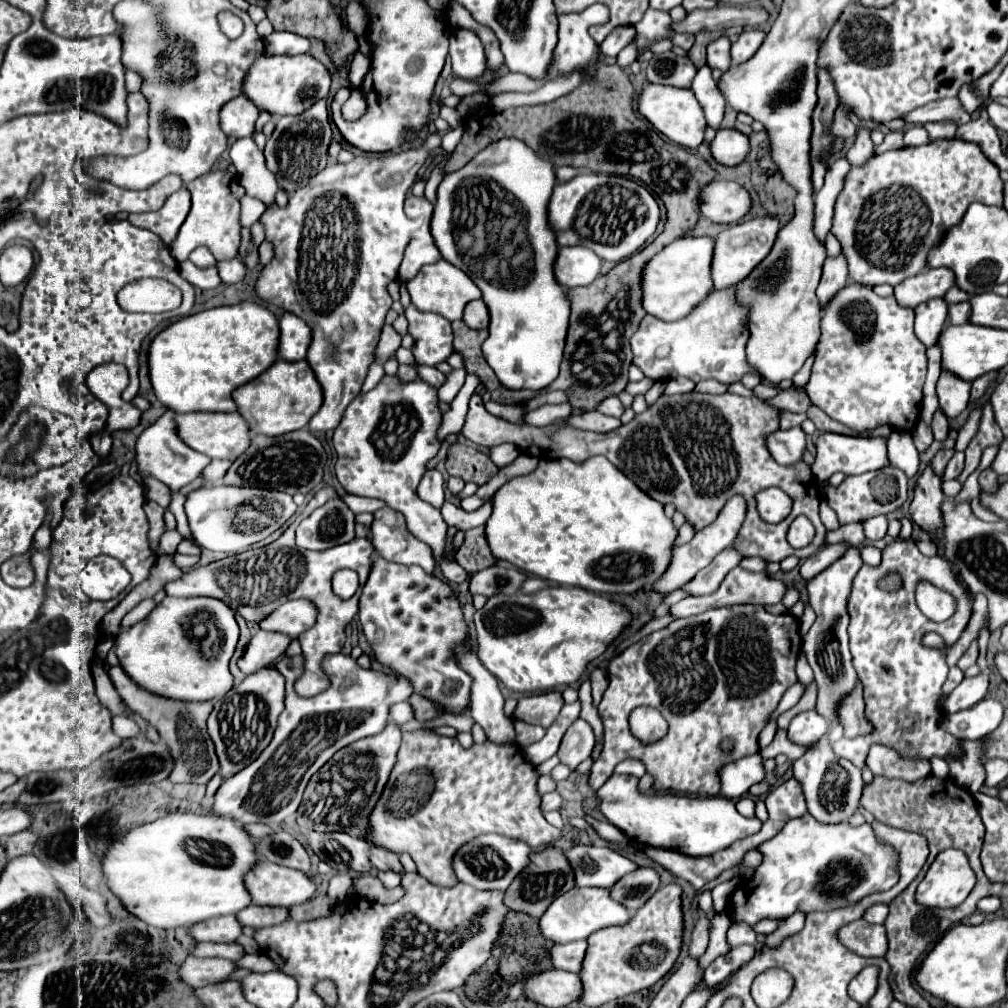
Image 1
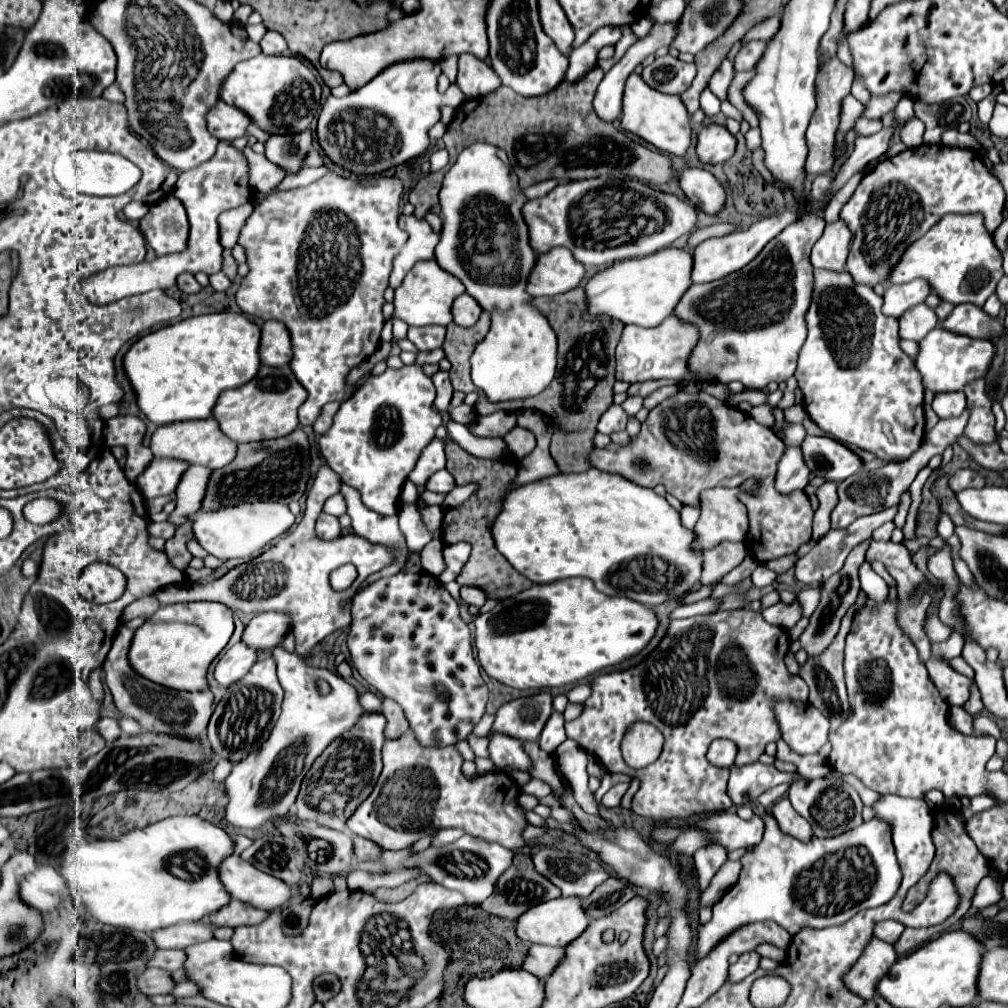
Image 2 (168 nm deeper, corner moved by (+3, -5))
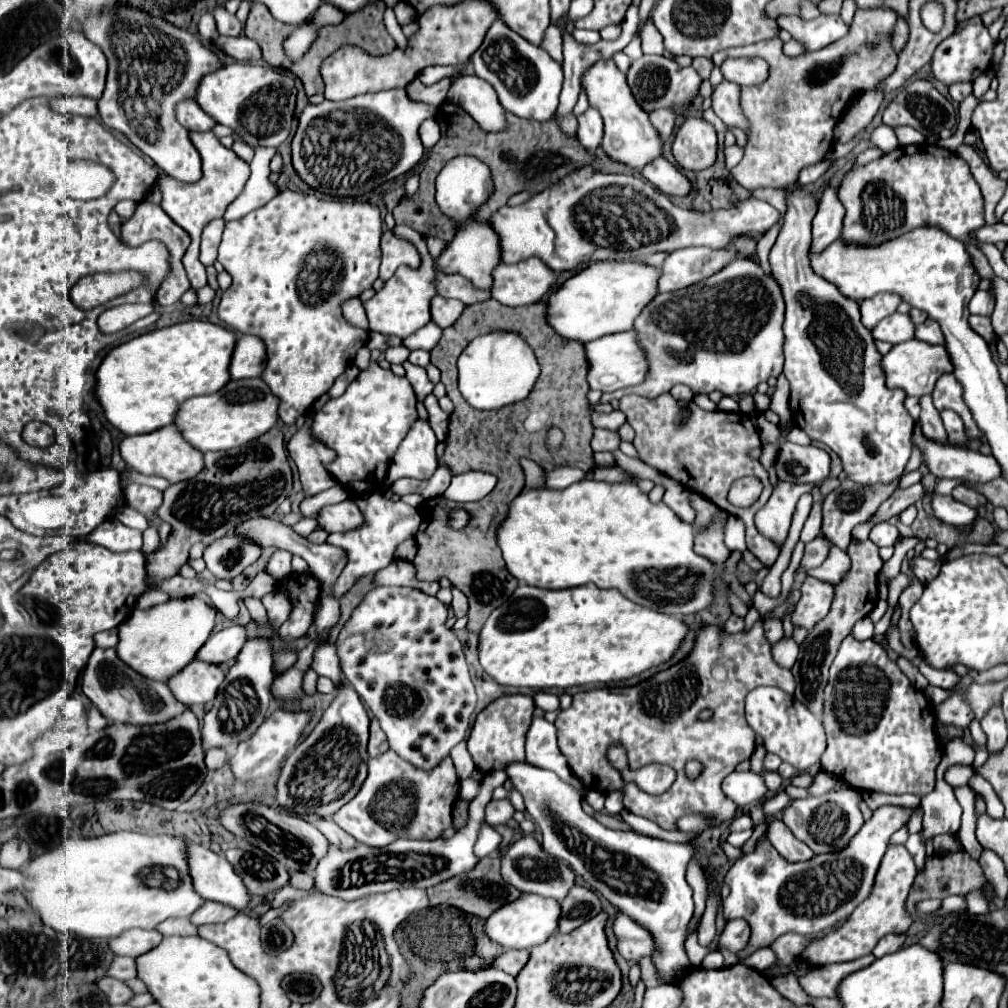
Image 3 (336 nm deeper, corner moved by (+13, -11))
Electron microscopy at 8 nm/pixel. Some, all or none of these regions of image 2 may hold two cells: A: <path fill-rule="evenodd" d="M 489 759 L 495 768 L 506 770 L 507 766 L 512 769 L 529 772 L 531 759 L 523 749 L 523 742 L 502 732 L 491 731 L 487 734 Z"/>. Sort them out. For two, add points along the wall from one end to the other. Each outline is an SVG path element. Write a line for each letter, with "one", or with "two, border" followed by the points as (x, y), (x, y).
A: one

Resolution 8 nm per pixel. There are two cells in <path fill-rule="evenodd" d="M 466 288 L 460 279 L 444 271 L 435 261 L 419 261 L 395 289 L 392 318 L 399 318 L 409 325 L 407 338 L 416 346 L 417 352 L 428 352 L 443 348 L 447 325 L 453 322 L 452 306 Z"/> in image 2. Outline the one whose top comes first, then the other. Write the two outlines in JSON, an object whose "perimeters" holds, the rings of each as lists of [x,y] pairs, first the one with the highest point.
{"perimeters":[[[[435,258],[431,261],[419,261],[404,278],[402,285],[395,289],[392,318],[399,318],[409,326],[415,327],[432,324],[447,326],[453,322],[452,306],[455,299],[465,292],[462,281],[444,271]]],[[[425,325],[409,326],[407,338],[416,346],[417,352],[428,352],[443,348],[447,326]]]]}

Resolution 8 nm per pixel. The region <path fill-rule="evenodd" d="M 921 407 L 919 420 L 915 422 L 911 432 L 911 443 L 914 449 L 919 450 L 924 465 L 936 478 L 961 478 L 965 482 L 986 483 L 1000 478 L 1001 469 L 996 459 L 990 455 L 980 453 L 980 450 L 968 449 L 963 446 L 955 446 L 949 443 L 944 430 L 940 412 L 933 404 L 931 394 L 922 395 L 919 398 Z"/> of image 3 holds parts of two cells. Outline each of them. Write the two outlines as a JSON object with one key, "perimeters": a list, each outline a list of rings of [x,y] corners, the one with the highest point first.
{"perimeters":[[[[931,394],[922,395],[919,398],[919,406],[921,410],[918,422],[921,424],[925,436],[948,443],[949,439],[947,439],[946,430],[944,430],[940,412],[933,404]]],[[[916,421],[913,432],[911,432],[911,443],[914,449],[919,450],[924,465],[936,478],[961,478],[965,482],[986,483],[1000,478],[1001,469],[996,459],[990,455],[980,453],[980,450],[968,449],[963,446],[955,446],[941,440],[930,439],[922,432],[921,424]]]]}

